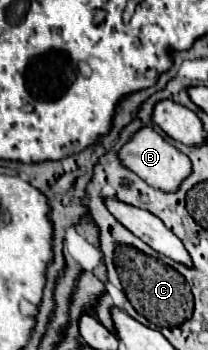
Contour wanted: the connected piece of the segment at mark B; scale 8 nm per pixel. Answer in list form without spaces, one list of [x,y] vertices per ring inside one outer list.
[[[142,125],[140,129],[136,129],[132,133],[132,137],[122,145],[122,149],[118,151],[118,157],[122,161],[124,167],[128,167],[130,171],[134,171],[140,179],[144,179],[148,185],[162,189],[162,191],[176,191],[176,187],[180,185],[180,181],[188,175],[190,171],[190,159],[180,153],[176,147],[172,147],[170,143],[166,143],[152,127]]]

